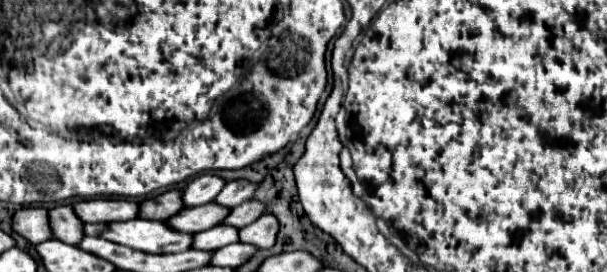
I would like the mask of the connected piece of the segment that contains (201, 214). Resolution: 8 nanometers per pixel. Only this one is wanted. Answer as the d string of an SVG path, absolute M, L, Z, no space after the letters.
M211 201L209 205L199 205L193 209L179 211L167 223L173 225L173 229L177 229L177 231L199 233L199 231L207 231L209 227L217 227L219 223L223 223L227 213L231 213L229 207L223 207L223 205L217 205L215 201Z

